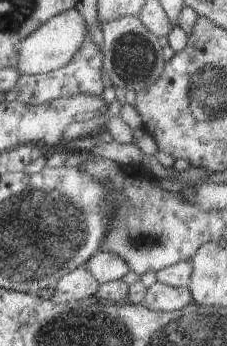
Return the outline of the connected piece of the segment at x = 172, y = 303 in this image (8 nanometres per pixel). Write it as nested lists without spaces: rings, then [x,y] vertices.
[[[157,281],[146,288],[144,303],[149,309],[172,312],[193,302],[189,288],[174,288]]]

